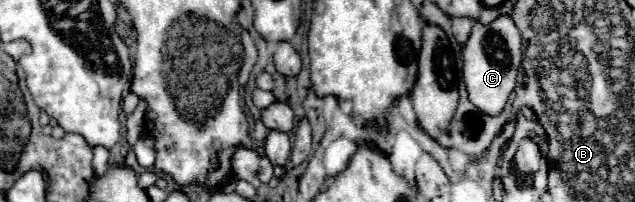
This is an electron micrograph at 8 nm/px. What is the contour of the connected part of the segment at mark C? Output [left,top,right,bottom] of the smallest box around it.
[462,16,522,116]

